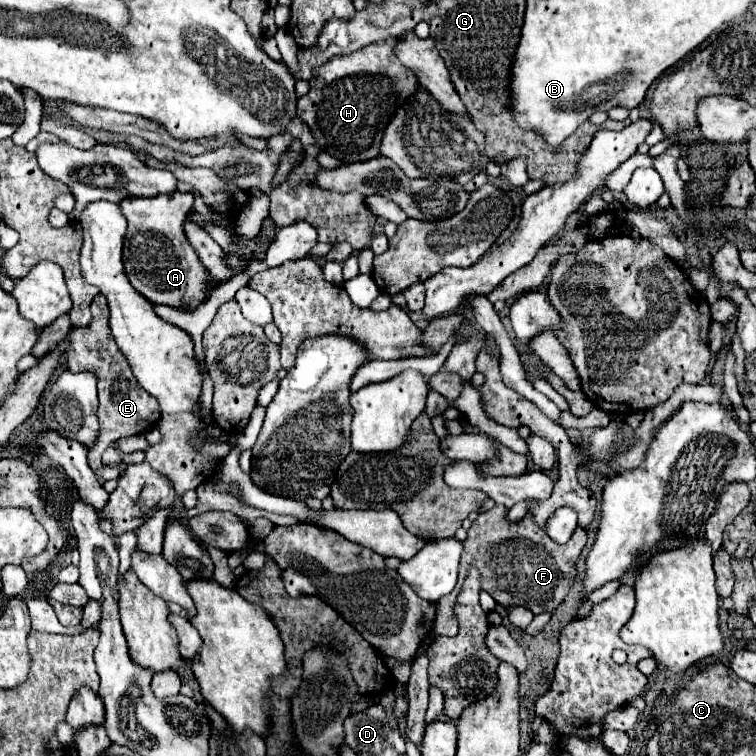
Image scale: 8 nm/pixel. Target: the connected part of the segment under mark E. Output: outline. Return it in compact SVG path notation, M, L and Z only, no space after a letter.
M98 293L90 305L92 309L92 321L86 327L76 327L70 331L70 345L66 349L66 367L68 371L90 371L98 377L98 395L100 395L100 407L98 407L98 421L100 421L100 433L88 453L88 465L92 469L100 467L100 455L108 449L108 445L120 437L130 437L138 433L148 433L154 429L160 421L160 407L156 405L156 399L140 387L136 381L130 363L120 353L120 349L114 343L114 337L108 327L108 305L102 293Z

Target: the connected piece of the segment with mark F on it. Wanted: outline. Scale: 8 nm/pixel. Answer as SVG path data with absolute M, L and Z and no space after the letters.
M496 505L494 509L482 513L468 529L456 589L438 601L438 617L432 629L434 635L452 637L458 633L454 603L470 567L478 567L482 575L482 589L488 591L500 605L518 603L530 607L534 613L550 613L570 591L576 577L576 561L588 541L586 531L578 527L572 539L566 545L560 545L538 529L532 517L524 517L518 523L508 523L506 511L508 509L504 509L504 505Z

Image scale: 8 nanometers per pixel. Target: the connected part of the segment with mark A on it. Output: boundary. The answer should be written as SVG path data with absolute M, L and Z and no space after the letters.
M176 191L160 197L128 197L128 201L120 203L120 209L128 219L122 249L126 277L130 285L150 303L162 303L168 307L198 307L200 297L204 297L204 281L210 281L210 275L196 257L196 251L188 249L188 239L182 229L194 199L194 193Z

